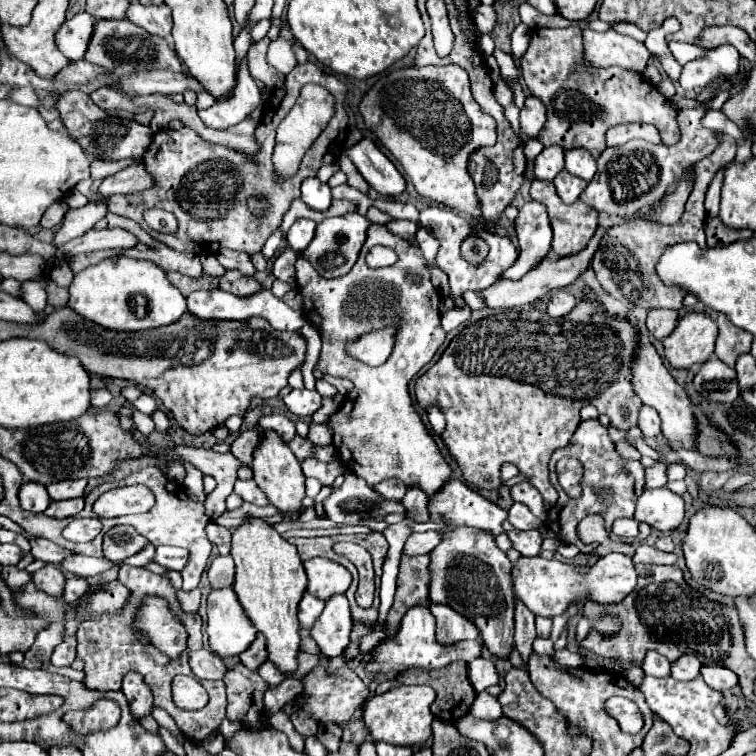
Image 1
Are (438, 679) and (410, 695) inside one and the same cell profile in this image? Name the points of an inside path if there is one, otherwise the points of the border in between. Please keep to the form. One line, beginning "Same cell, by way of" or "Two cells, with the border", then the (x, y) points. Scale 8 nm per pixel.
Two cells, with the border (377, 695), (385, 694), (388, 690), (398, 686), (431, 686), (436, 691), (436, 700), (434, 700), (431, 707), (432, 714), (435, 717)

